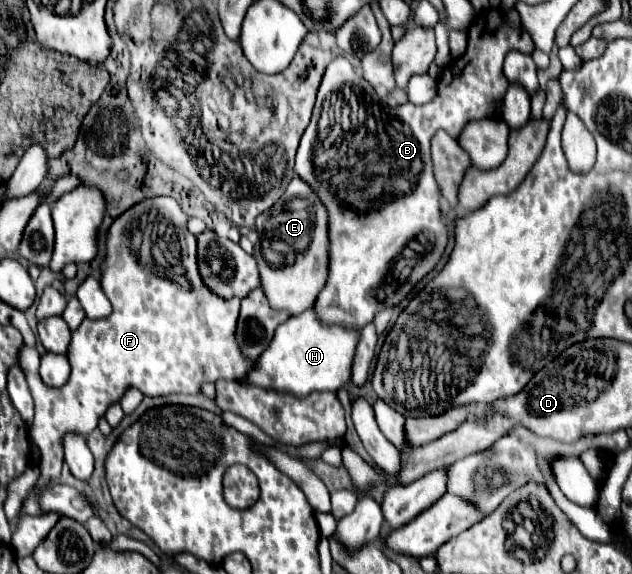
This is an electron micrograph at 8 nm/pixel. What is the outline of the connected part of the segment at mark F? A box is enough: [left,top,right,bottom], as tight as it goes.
[17,196,255,516]

